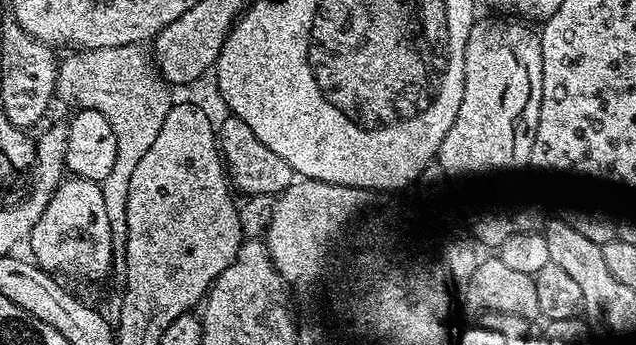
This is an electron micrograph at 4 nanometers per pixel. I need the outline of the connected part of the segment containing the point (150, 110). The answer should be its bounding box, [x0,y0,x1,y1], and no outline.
[54,44,174,328]

